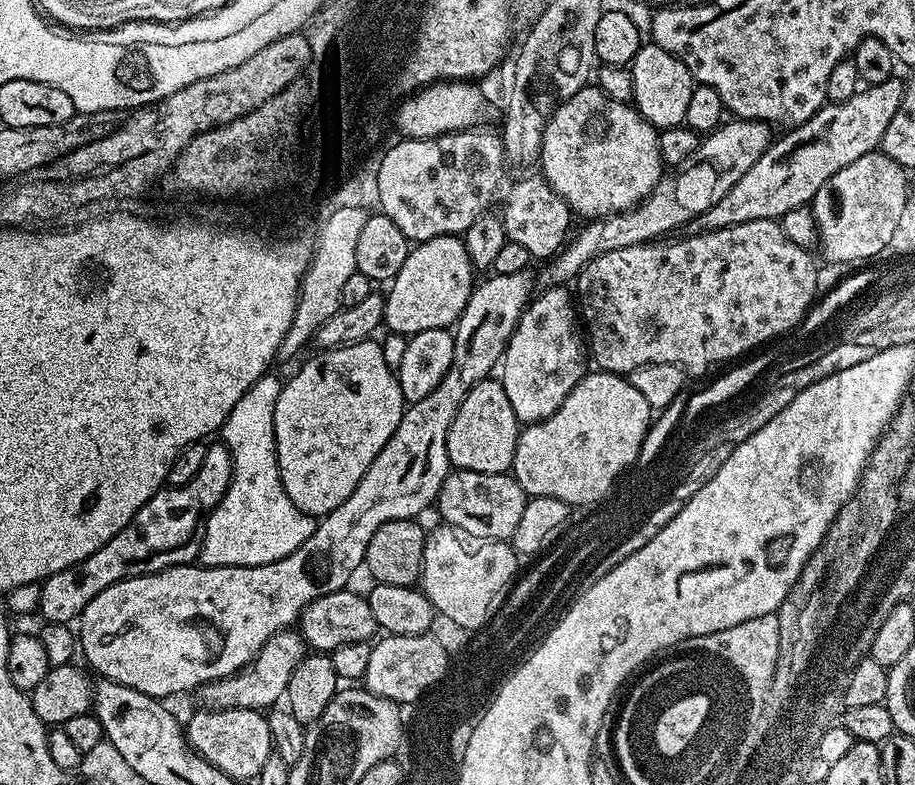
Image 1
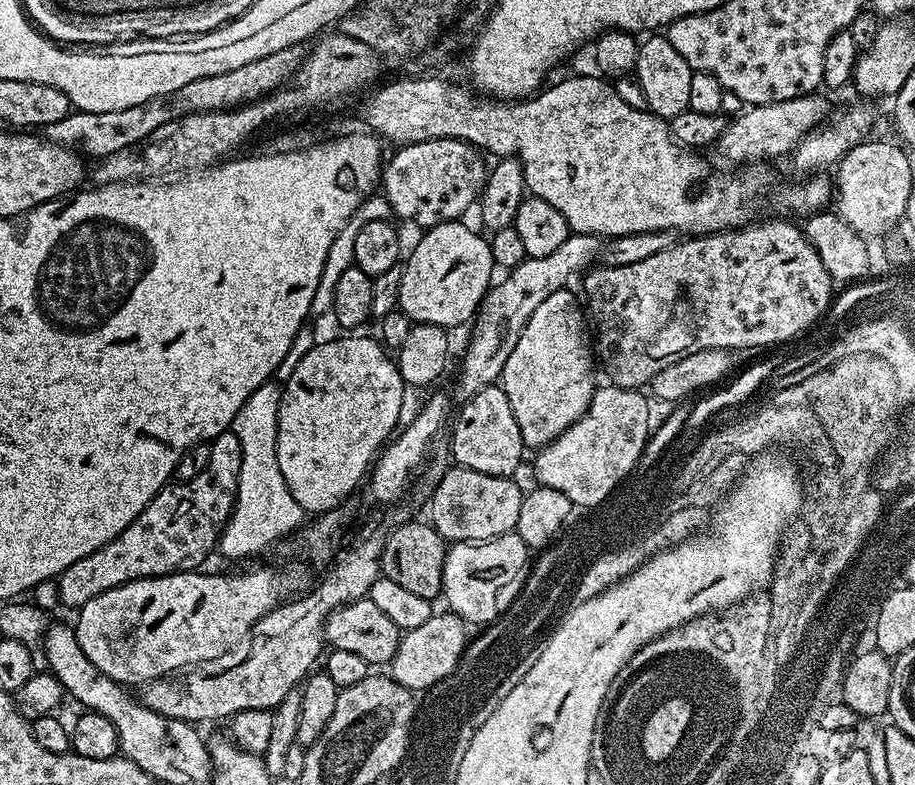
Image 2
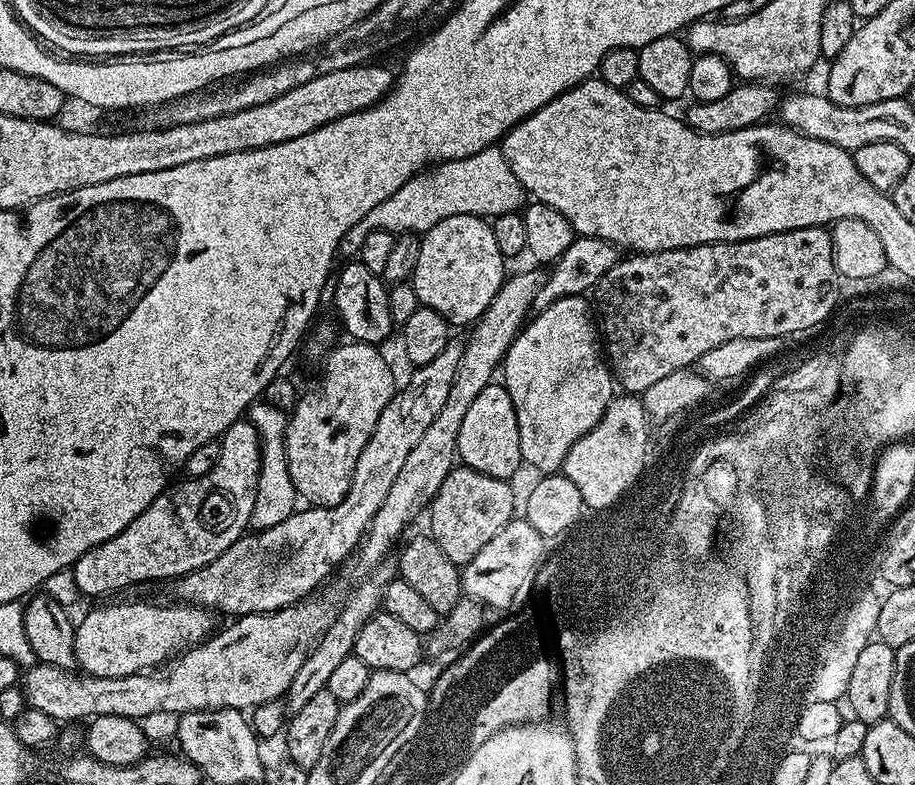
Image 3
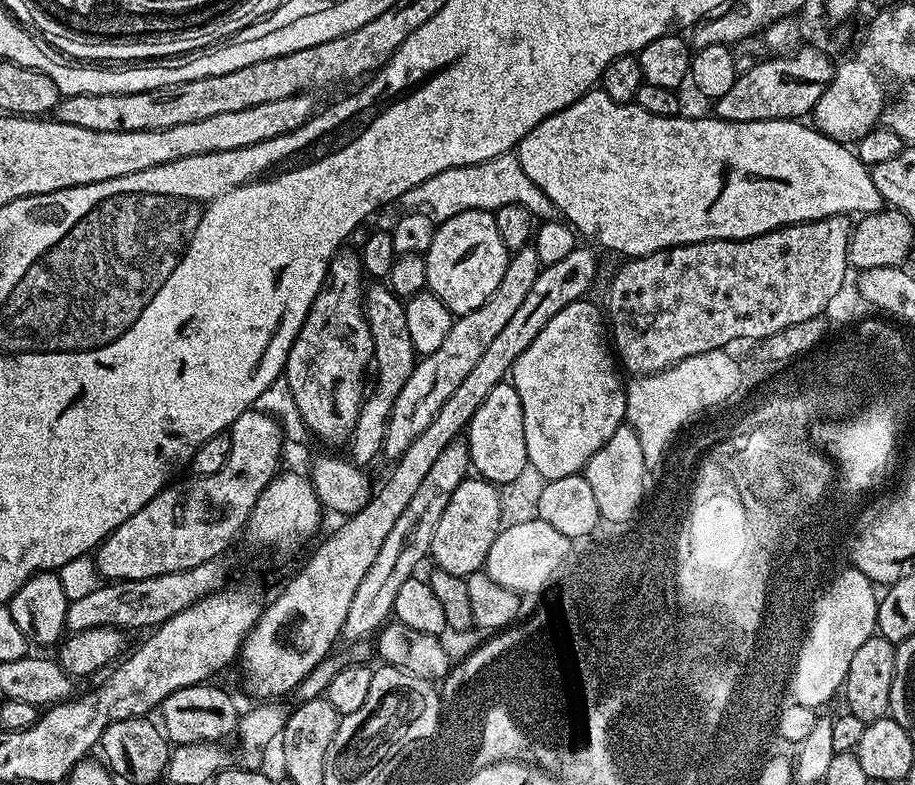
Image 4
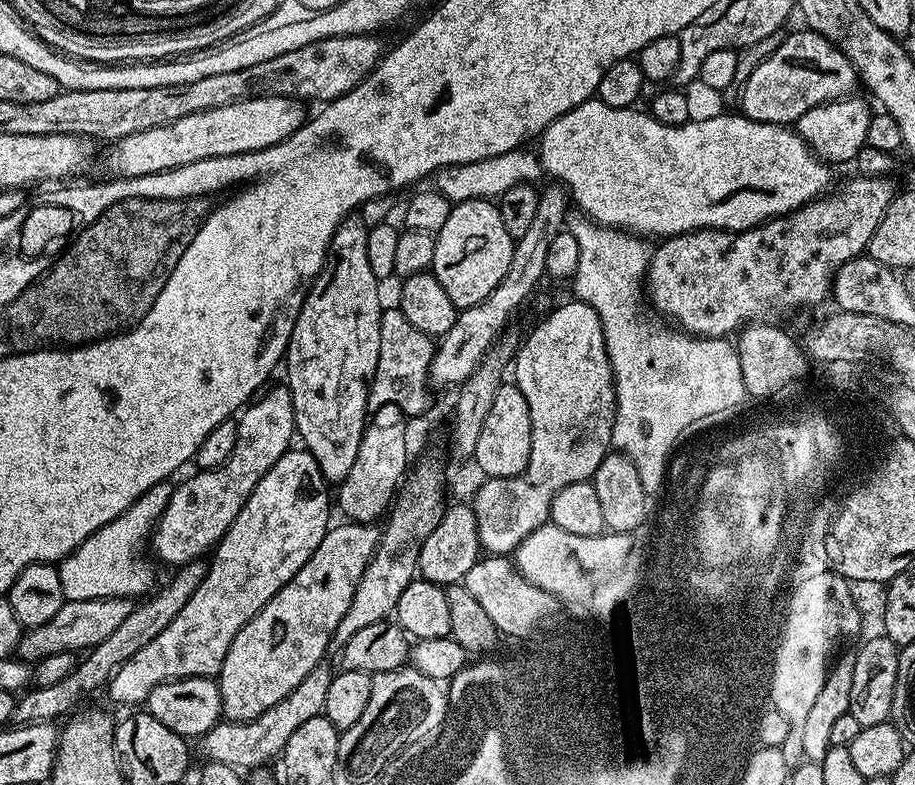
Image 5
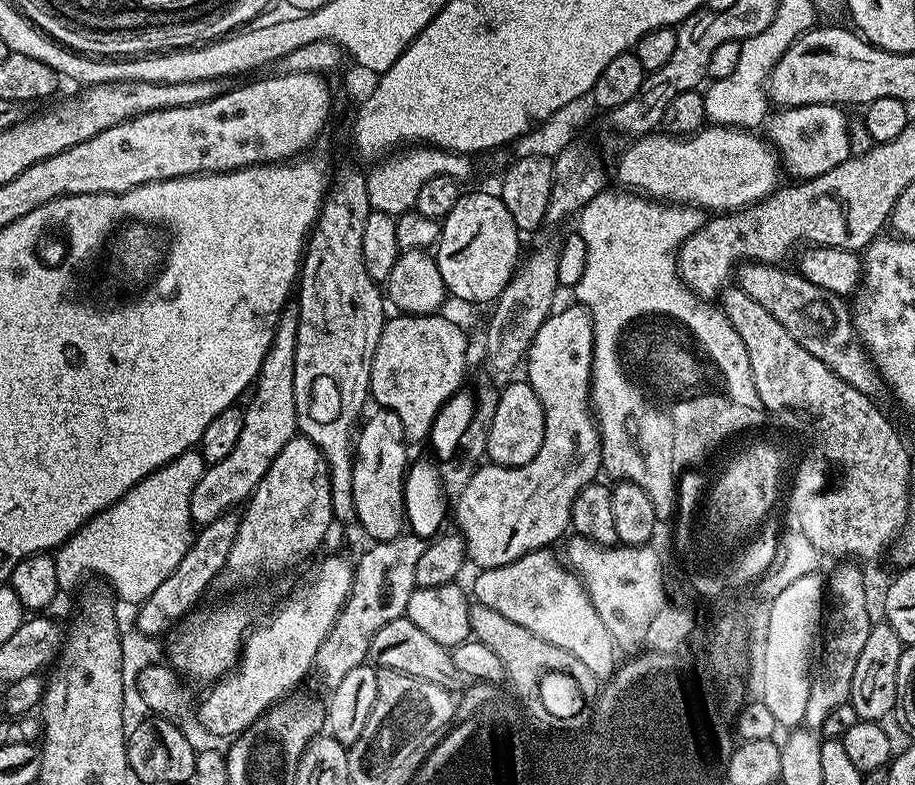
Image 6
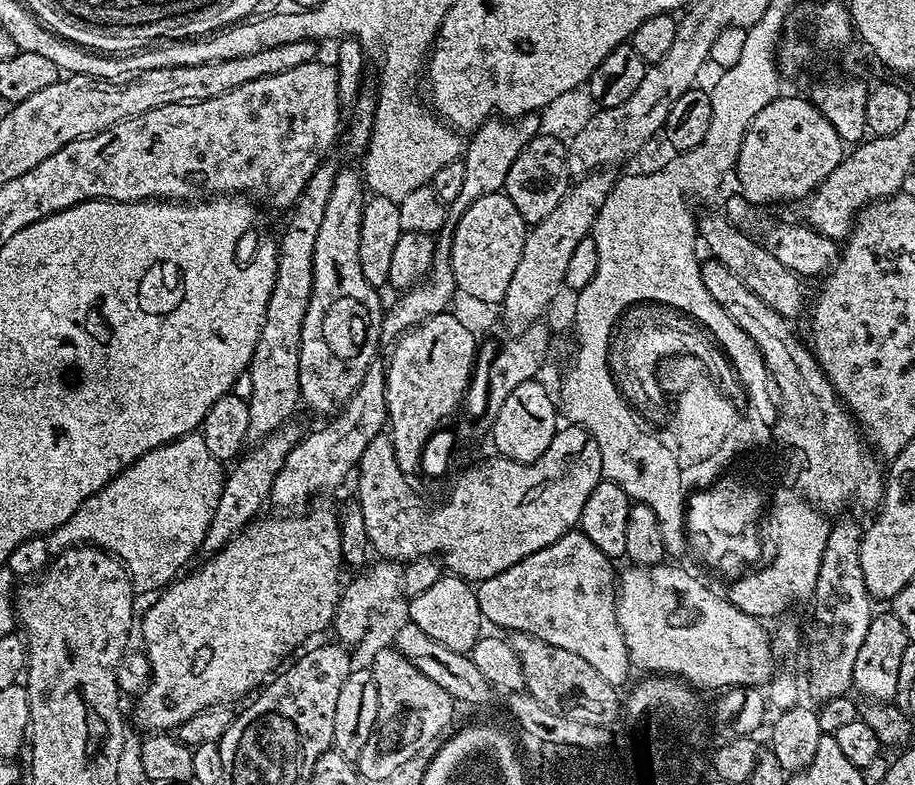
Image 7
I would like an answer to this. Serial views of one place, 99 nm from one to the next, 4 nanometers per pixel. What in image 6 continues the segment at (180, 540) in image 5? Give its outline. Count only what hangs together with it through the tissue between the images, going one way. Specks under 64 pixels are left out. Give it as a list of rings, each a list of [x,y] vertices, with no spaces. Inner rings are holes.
[[[292,306],[285,308],[284,313],[280,316],[280,321],[276,323],[272,341],[266,350],[266,358],[262,362],[255,385],[251,389],[252,401],[249,402],[248,408],[243,409],[244,421],[238,443],[234,445],[234,450],[230,450],[230,454],[226,454],[226,458],[222,458],[222,462],[207,465],[198,486],[194,486],[194,494],[190,498],[190,514],[197,525],[203,526],[214,522],[214,518],[218,518],[224,512],[233,511],[238,505],[247,501],[258,486],[258,482],[262,482],[266,470],[270,470],[274,458],[278,458],[278,454],[282,454],[282,446],[286,446],[286,442],[290,442],[293,436],[297,435],[296,407],[294,406],[294,354],[296,353],[296,335],[299,325],[299,311]]]

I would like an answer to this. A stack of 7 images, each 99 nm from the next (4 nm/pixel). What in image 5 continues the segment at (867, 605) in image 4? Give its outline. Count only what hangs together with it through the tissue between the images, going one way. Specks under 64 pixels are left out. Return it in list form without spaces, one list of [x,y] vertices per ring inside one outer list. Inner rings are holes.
[[[830,572],[805,575],[800,579],[802,579],[800,584],[790,596],[786,618],[782,620],[782,626],[784,622],[784,630],[782,629],[780,634],[782,646],[780,658],[782,660],[776,670],[776,680],[774,680],[774,700],[780,706],[782,716],[789,724],[788,734],[780,748],[789,754],[802,754],[803,752],[803,728],[806,726],[807,715],[810,714],[811,707],[814,706],[819,691],[822,690],[822,682],[827,676],[830,662],[828,650],[834,649],[838,640],[854,635],[860,628],[860,612],[850,590],[852,586],[849,581],[845,581],[843,576]]]

